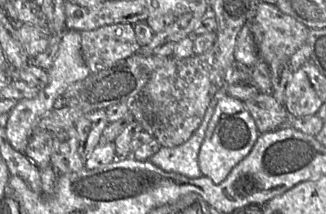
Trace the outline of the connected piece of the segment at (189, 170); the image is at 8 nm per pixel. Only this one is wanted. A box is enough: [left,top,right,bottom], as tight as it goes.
[149,106,208,178]

